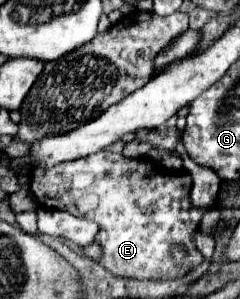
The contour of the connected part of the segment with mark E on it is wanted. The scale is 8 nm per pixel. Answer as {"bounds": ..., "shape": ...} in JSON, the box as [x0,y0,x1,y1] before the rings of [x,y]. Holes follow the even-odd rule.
{"bounds":[31,150,209,280],"shape":[[[109,150],[63,162],[45,170],[45,174],[33,172],[31,176],[31,194],[37,204],[95,220],[99,224],[99,264],[113,276],[135,280],[181,278],[203,262],[193,236],[199,232],[201,218],[209,208],[195,208],[189,192],[191,176],[185,170],[167,170],[147,156],[127,158]],[[173,244],[187,250],[183,266],[175,266],[175,258],[171,258]]]}

